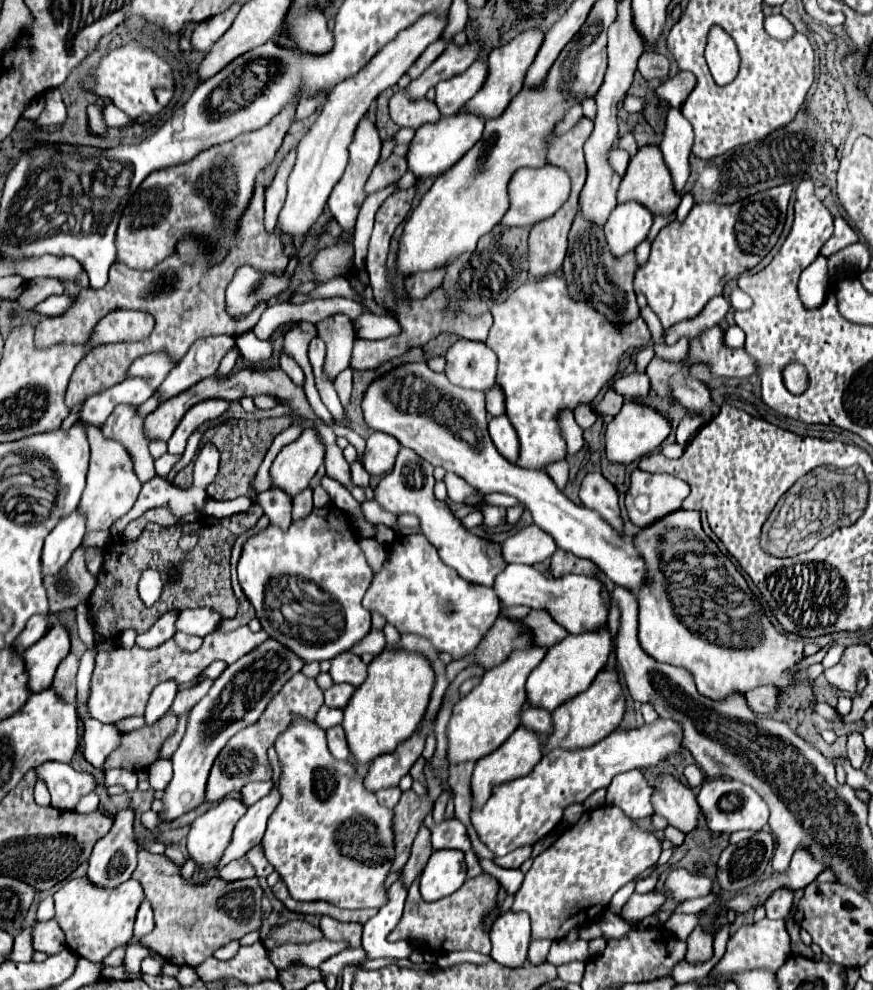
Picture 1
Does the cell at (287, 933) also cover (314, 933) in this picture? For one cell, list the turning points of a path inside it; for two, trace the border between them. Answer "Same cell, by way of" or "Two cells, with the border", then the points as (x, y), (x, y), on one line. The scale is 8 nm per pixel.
Same cell, by way of (300, 936)

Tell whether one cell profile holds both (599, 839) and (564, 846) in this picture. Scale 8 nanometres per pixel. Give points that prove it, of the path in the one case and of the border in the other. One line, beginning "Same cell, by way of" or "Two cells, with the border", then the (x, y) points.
Same cell, by way of (581, 843)

